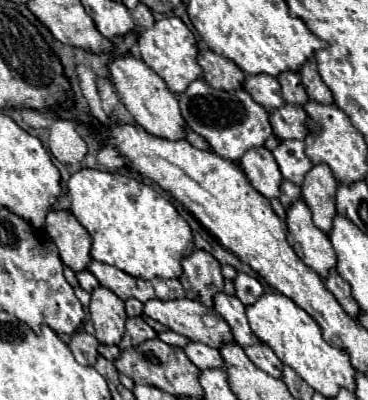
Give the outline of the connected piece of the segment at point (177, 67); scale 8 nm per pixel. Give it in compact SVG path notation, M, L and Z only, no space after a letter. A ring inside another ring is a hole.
M170 16L170 18L162 18L162 20L156 20L152 28L144 28L140 34L138 34L138 48L140 48L140 56L142 60L166 82L166 86L180 94L188 88L190 82L194 82L196 78L200 78L202 70L196 62L196 40L192 36L192 32L188 30L188 26L176 18L176 16Z

